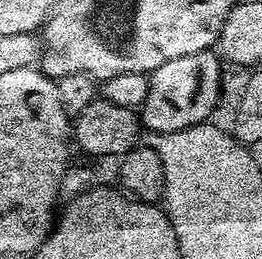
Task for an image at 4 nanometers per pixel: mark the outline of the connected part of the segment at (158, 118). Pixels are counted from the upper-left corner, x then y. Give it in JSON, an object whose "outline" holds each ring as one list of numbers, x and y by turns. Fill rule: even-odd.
{"outline":[[213,49,192,52,192,56,180,56,160,64,160,68,149,75,148,96,140,107,141,125,155,134,171,134,189,126,203,125,222,90,221,65,223,63]]}

